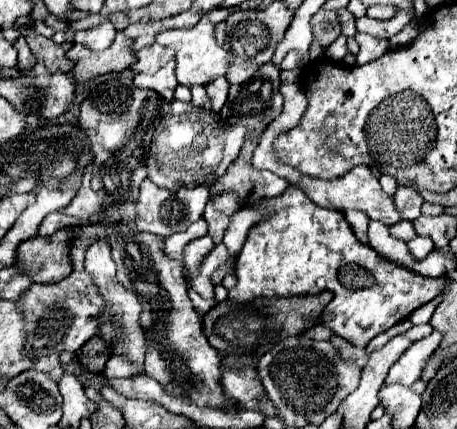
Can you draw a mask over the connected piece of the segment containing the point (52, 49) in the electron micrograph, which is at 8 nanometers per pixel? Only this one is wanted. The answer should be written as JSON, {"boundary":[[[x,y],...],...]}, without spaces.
{"boundary":[[[30,30],[26,34],[26,42],[28,42],[34,58],[42,60],[42,64],[48,68],[48,72],[68,72],[72,68],[66,58],[68,48],[72,46],[70,42],[56,44],[50,38],[40,36],[36,30]]]}

